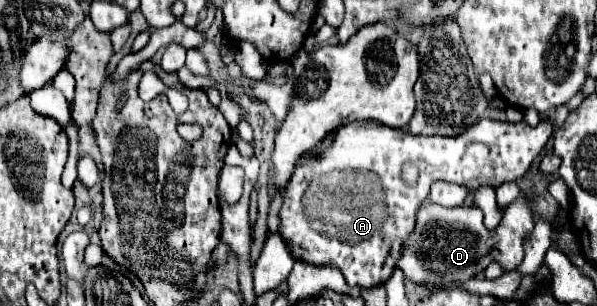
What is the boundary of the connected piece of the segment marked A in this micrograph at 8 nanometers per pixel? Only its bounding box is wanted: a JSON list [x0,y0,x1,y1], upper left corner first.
[281,120,553,286]

